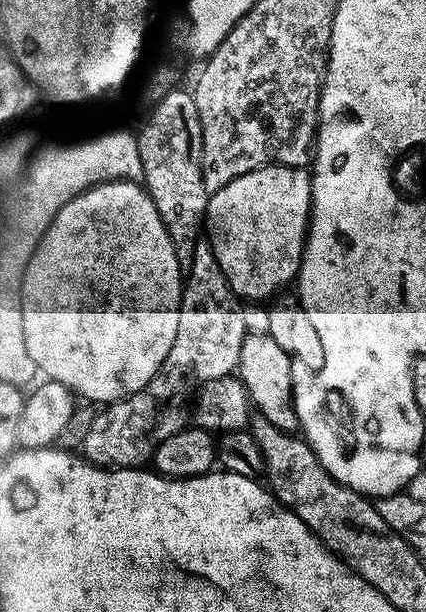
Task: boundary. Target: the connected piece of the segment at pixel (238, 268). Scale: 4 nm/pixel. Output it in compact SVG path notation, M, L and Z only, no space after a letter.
M262 165L260 169L237 175L237 179L225 183L221 191L208 196L205 233L217 255L217 263L221 263L221 271L236 297L247 303L270 302L275 297L274 293L281 292L290 281L292 284L298 278L310 219L311 174L303 167Z

